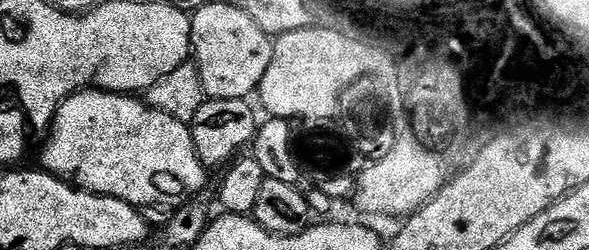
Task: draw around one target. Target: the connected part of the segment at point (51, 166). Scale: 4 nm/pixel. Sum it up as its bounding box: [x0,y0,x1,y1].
[40,87,209,207]

